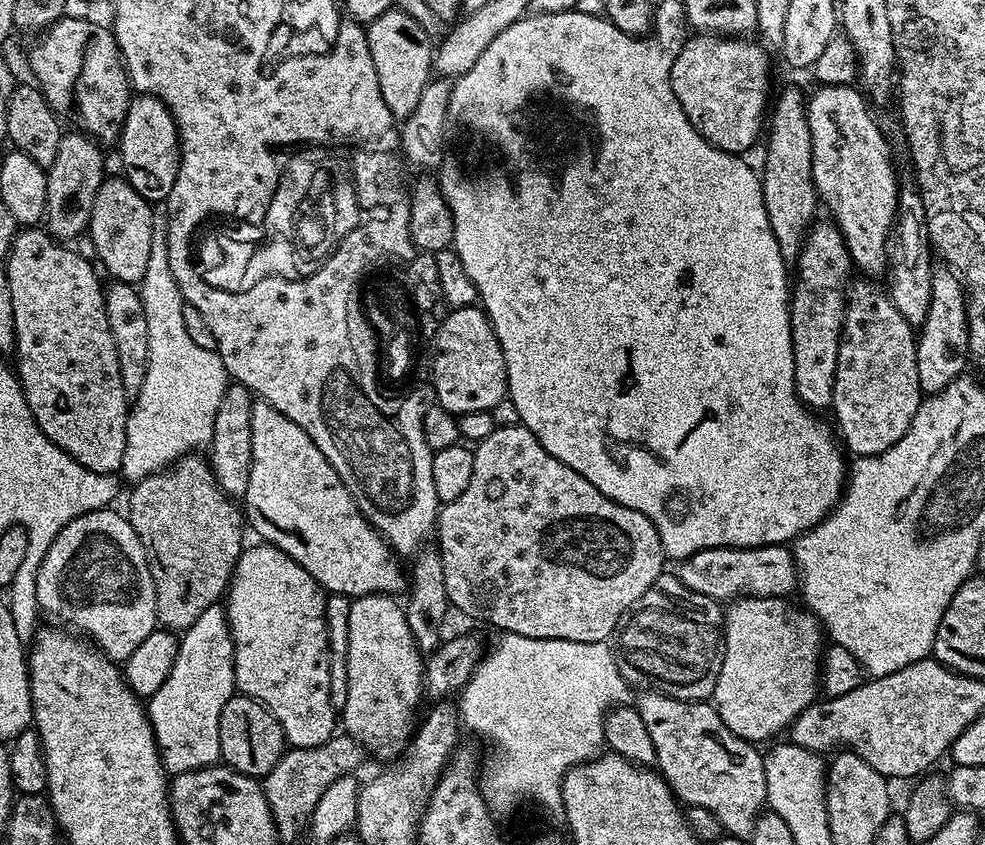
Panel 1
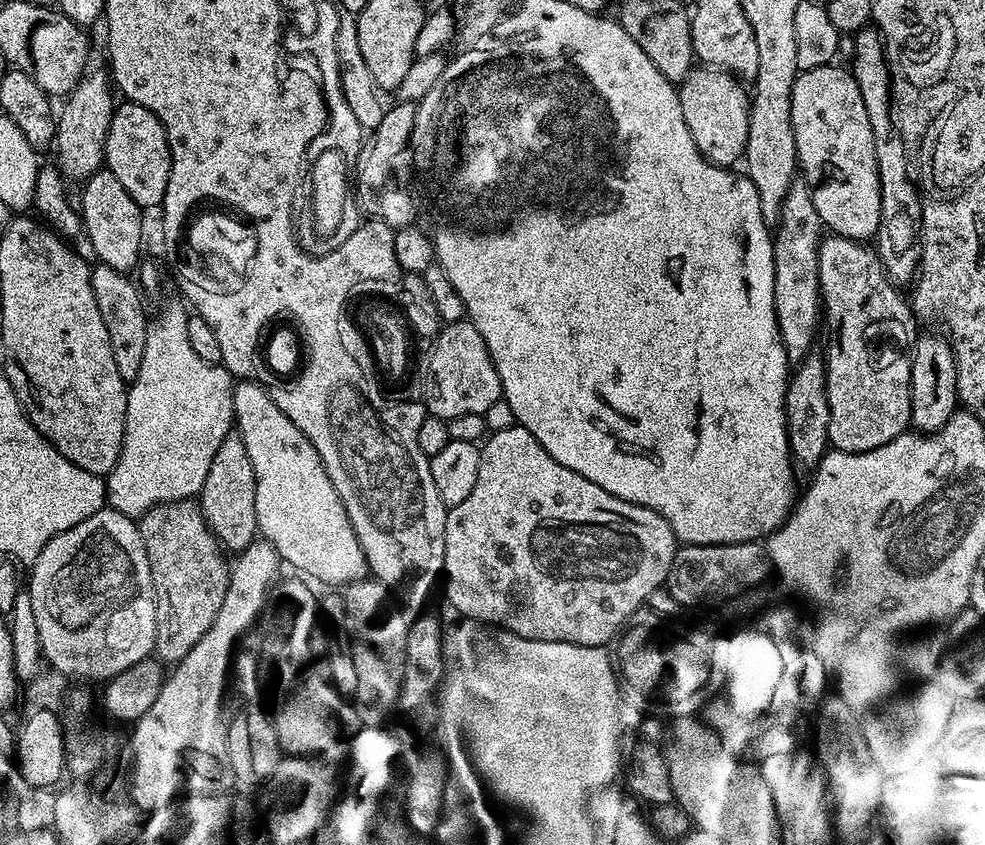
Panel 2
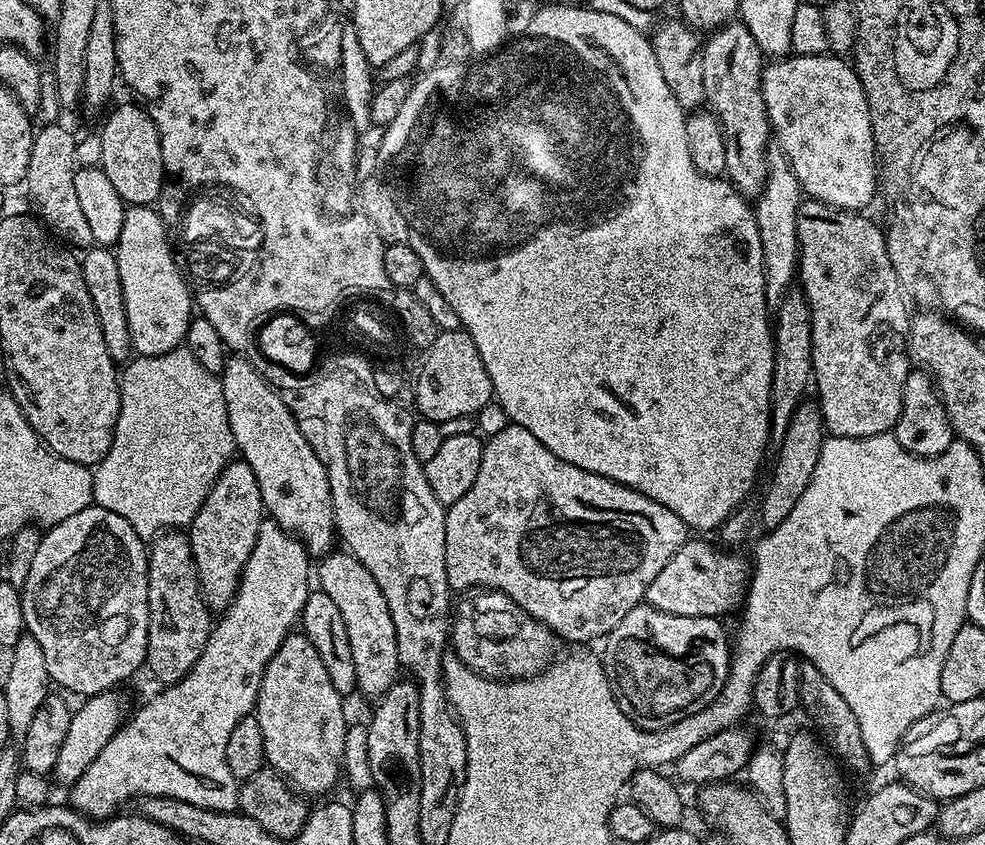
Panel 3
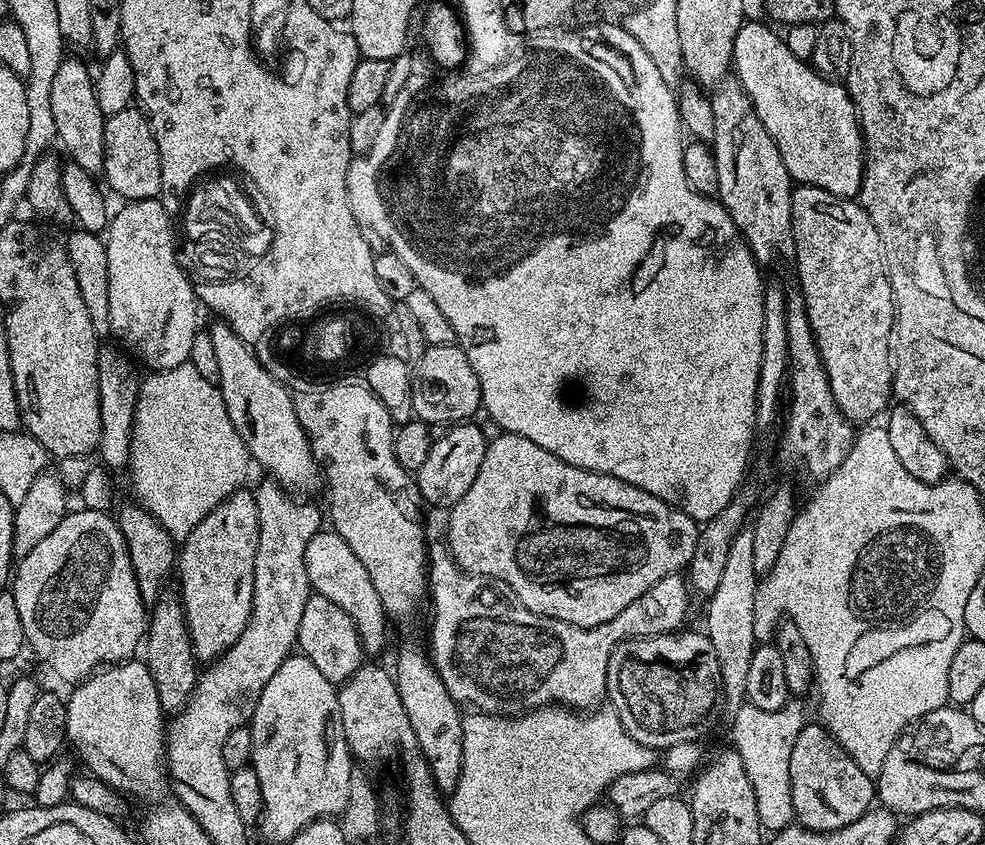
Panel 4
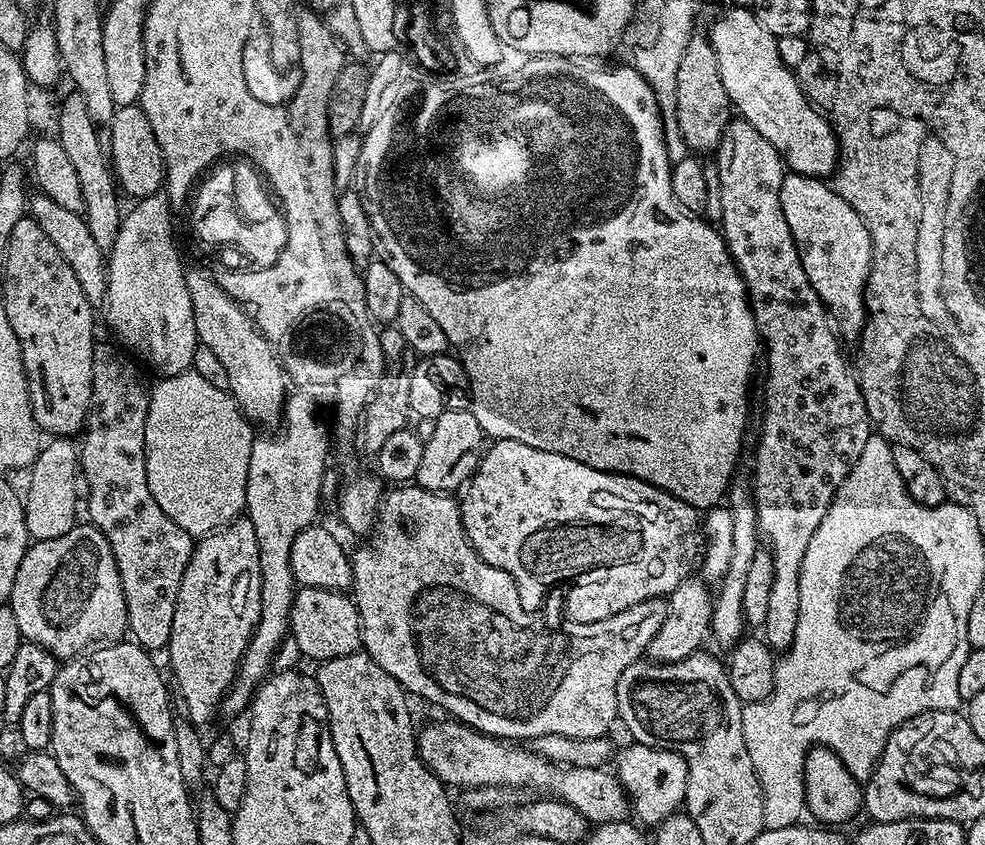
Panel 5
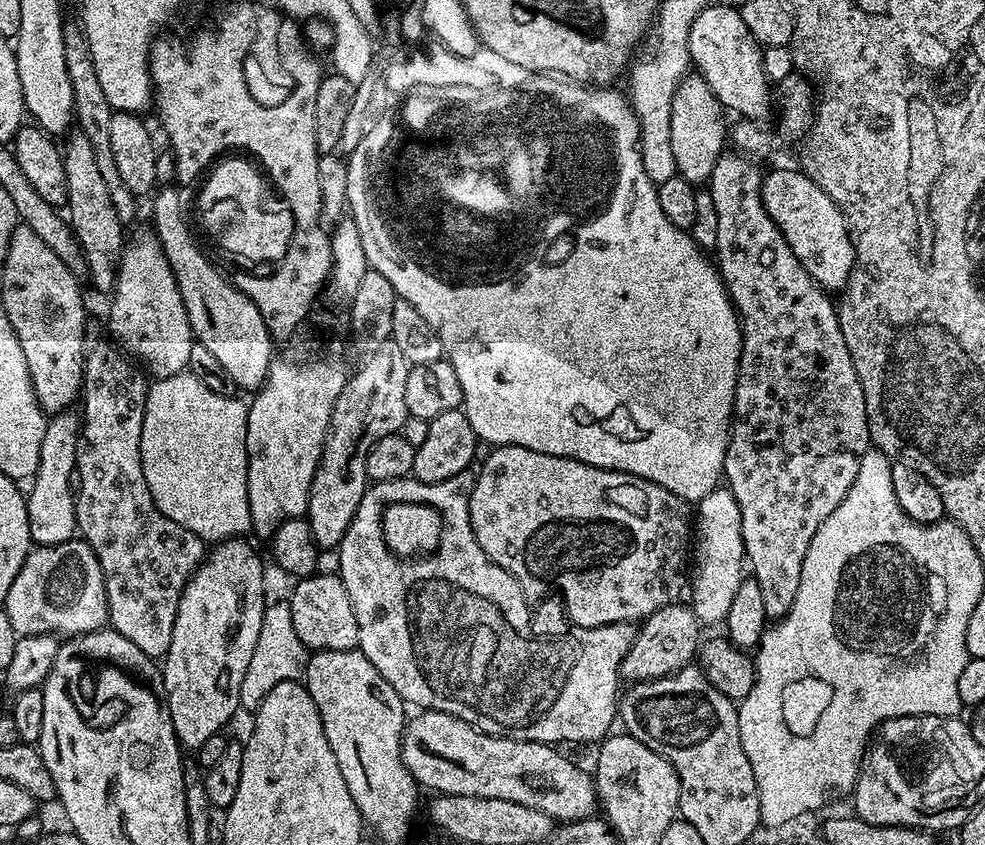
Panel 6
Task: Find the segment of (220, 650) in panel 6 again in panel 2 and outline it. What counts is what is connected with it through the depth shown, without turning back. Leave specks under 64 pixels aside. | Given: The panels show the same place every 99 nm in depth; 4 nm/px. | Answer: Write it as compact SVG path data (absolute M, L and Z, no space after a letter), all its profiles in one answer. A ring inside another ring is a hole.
M233 430L222 438L222 446L214 453L214 462L206 473L206 482L198 497L200 513L206 526L214 534L220 547L232 554L239 554L257 539L256 515L254 514L254 466L250 454L246 454L246 442L242 442L240 433Z

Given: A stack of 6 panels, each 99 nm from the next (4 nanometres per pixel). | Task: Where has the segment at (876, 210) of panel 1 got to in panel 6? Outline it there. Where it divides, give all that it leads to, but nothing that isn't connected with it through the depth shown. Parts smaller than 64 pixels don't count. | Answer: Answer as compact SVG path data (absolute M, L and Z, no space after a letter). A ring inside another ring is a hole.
M709 3L702 14L694 18L694 26L690 26L688 58L729 113L737 112L737 117L760 122L772 104L774 108L774 92L768 89L770 81L764 75L762 45L746 30L739 7Z

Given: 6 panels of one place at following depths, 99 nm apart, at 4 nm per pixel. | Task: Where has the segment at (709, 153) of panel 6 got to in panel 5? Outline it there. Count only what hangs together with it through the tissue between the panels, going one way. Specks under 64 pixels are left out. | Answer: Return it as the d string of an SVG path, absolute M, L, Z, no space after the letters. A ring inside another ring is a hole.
M694 34L690 38L686 54L682 54L682 62L678 65L676 97L676 129L682 134L685 146L696 154L711 153L719 148L728 121L733 119L734 109L732 99L726 94L726 86L722 86L722 74L718 74L718 58L707 35Z

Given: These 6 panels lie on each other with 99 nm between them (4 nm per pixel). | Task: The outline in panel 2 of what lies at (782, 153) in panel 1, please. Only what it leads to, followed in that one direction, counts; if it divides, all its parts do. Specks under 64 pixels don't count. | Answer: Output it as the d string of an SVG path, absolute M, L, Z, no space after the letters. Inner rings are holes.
M793 179L780 207L778 227L774 232L774 310L788 362L792 366L802 363L809 352L813 351L816 326L822 322L818 274L821 239L822 225L818 210L814 210L814 198L803 179Z

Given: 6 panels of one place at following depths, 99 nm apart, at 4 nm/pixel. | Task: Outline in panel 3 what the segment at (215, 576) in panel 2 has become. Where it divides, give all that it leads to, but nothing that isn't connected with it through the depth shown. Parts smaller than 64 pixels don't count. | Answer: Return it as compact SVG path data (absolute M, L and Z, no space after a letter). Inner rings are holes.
M165 530L151 541L148 548L148 649L146 650L146 668L147 671L152 671L152 676L156 680L161 680L161 685L176 684L188 671L194 666L194 662L198 662L198 658L202 654L202 650L206 646L208 636L212 633L214 623L213 613L209 612L208 607L204 604L204 599L200 593L200 579L196 573L196 563L192 557L190 550L190 542L187 535L180 530Z

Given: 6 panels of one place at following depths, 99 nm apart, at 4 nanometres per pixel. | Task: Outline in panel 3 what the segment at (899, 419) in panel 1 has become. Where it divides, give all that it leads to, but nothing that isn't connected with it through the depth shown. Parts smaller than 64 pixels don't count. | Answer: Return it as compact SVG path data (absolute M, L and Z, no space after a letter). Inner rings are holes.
M805 199L800 205L798 218L798 246L800 247L800 262L798 265L798 284L810 306L812 315L812 333L814 334L814 358L812 359L812 374L814 377L814 392L818 397L820 412L824 415L824 427L831 435L842 438L870 438L874 434L892 432L898 418L902 414L902 394L906 386L906 378L910 371L910 304L900 283L898 274L890 262L886 232L872 220L867 220L860 212L843 212L841 208L831 208L818 200Z

